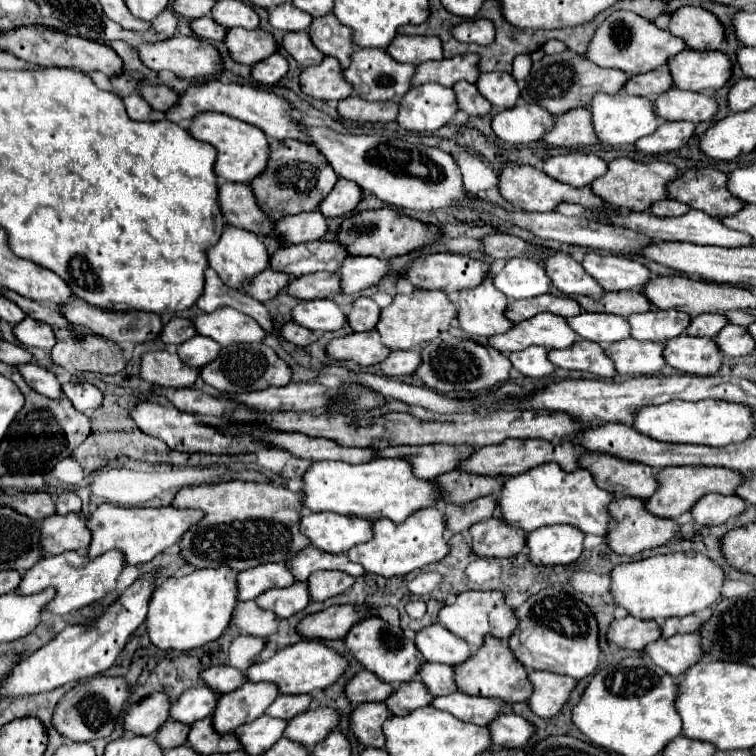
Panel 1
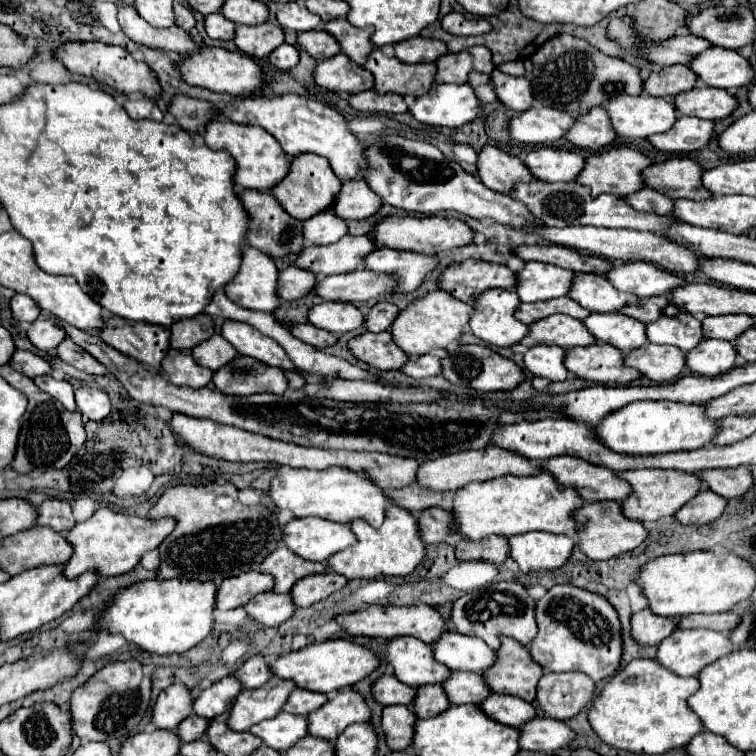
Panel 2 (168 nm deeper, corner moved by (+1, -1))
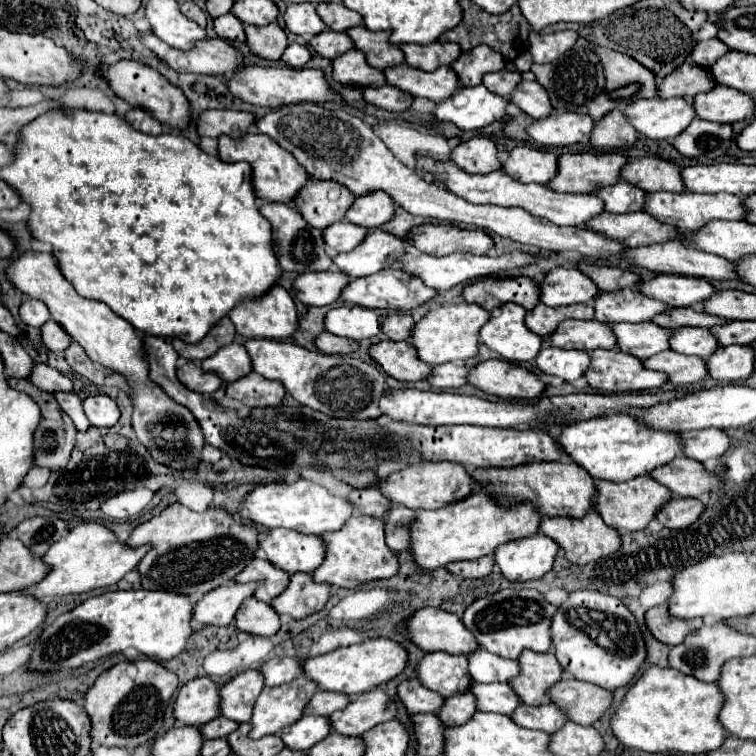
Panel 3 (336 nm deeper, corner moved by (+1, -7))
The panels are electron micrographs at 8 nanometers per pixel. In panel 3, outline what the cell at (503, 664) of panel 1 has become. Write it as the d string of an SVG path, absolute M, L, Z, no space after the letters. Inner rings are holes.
M523 651L519 657L521 675L511 681L525 705L551 703L547 691L563 679L563 667L557 663L555 653L533 653Z

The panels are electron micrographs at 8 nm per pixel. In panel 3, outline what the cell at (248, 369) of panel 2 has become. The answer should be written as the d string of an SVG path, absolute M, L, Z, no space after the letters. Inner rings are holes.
M249 373L247 377L229 383L227 395L247 407L277 407L283 401L285 387L257 373Z

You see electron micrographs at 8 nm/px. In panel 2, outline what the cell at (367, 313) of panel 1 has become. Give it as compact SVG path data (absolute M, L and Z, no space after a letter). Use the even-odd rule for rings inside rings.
M379 301L375 303L369 313L365 315L365 329L371 333L379 333L379 331L387 331L393 323L393 319L397 317L399 309L393 303L387 301Z

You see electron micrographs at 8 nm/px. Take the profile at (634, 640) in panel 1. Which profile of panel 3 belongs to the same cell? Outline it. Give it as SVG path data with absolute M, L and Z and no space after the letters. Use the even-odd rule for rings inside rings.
M661 603L647 611L647 627L651 633L667 643L679 645L691 631L697 631L703 625L703 619L677 619L669 613L669 605Z

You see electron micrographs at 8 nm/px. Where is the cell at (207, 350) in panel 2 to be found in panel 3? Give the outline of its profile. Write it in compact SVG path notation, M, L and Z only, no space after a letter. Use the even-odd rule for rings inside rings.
M231 343L227 347L221 347L221 351L217 351L213 357L205 359L201 363L201 367L209 373L221 375L221 379L225 383L237 381L253 371L249 353L245 351L245 345L241 345L241 343Z

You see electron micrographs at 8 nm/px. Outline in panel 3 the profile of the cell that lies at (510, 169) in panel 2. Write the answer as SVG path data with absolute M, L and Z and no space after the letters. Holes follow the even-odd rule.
M475 137L469 141L461 141L451 151L451 161L457 163L467 173L489 173L499 171L501 161L497 159L495 143L489 137Z

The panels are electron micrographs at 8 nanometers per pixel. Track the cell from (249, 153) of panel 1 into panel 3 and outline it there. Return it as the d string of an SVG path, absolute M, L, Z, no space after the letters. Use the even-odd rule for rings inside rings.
M251 133L241 139L231 139L227 135L219 137L219 157L223 161L247 161L253 167L253 187L257 191L257 197L263 201L277 201L277 203L291 203L297 193L305 187L309 181L309 173L285 151L279 147L277 141L269 139L261 133Z

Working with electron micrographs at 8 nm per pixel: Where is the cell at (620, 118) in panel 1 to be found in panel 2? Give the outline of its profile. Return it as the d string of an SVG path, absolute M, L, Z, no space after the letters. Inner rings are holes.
M621 95L607 101L605 111L609 113L613 131L617 137L647 139L653 133L665 133L675 123L675 105L671 99L651 95Z

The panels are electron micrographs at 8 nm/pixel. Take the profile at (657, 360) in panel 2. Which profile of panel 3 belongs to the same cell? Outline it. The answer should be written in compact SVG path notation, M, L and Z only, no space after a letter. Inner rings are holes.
M663 351L643 361L647 369L663 371L673 385L695 385L707 377L707 363L701 357L681 355L677 351Z

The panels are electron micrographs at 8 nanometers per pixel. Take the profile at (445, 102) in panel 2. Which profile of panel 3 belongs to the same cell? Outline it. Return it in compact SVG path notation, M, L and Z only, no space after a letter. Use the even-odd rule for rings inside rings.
M485 85L461 87L433 111L439 121L453 121L463 131L483 129L505 117L509 99L493 95Z

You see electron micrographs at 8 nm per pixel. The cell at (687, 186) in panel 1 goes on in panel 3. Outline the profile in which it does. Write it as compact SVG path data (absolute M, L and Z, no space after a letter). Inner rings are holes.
M641 157L629 159L627 165L621 169L621 179L633 183L635 187L653 193L653 191L683 191L681 169L665 159L659 157ZM639 175L643 179L639 179Z

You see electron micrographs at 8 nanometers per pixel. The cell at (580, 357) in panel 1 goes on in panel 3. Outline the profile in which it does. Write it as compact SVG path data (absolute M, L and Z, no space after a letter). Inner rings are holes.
M595 349L591 353L591 365L585 373L591 387L603 393L641 393L659 389L667 383L667 375L643 367L643 361L625 355L623 351Z

